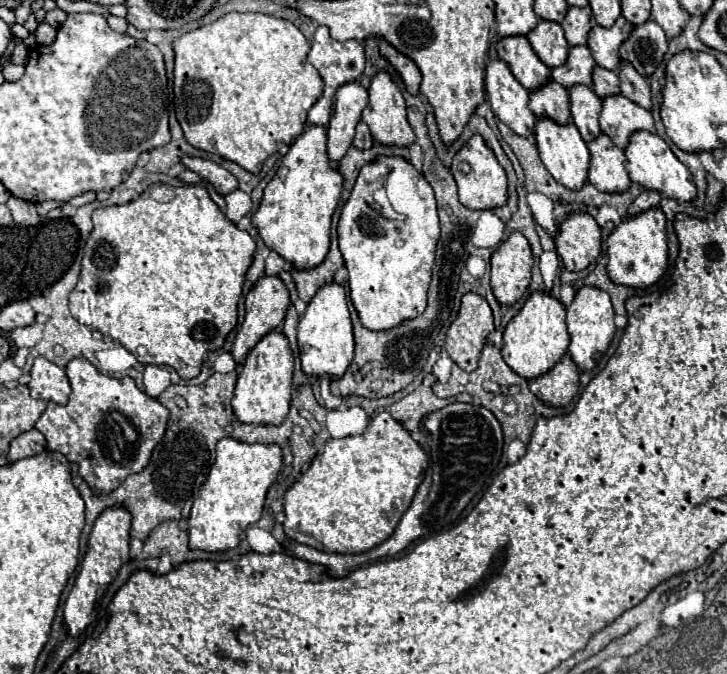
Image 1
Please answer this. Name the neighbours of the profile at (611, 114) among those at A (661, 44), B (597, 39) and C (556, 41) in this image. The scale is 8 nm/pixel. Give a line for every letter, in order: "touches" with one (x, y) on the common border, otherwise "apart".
A: apart
B: apart
C: apart

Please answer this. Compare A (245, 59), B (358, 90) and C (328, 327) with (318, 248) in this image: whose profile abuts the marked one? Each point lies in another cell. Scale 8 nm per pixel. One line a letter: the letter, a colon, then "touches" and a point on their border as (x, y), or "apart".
A: touches (300, 135)
B: touches (326, 148)
C: apart

